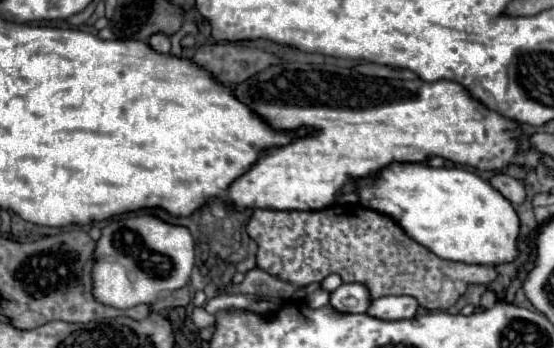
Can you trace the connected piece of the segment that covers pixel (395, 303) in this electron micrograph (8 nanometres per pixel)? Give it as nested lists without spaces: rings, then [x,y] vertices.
[[[379,297],[369,305],[367,315],[381,321],[399,321],[415,317],[417,307],[417,301],[411,297]]]

